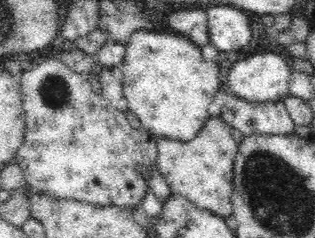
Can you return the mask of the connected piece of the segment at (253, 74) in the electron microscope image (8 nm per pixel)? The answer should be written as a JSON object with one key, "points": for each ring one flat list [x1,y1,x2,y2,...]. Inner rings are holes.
{"points":[[259,52,245,60,235,62,227,70,227,89,237,97,247,102,265,103,280,101,281,98,290,95,290,82,292,78,292,66,284,55,278,52]]}

